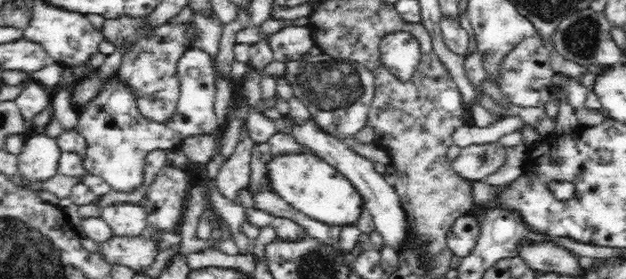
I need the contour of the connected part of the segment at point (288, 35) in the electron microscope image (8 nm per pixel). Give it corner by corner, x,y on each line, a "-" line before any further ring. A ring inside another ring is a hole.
309,25
286,26
271,34
270,46
274,51
274,58
280,62
300,59
303,54
315,44

